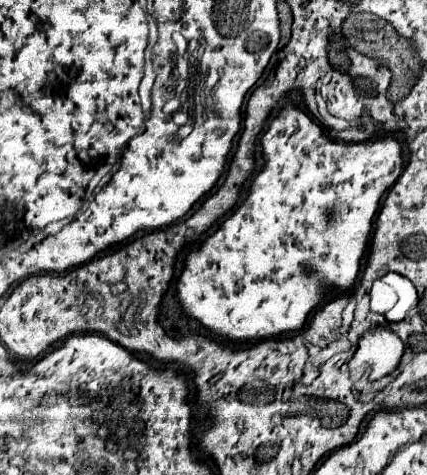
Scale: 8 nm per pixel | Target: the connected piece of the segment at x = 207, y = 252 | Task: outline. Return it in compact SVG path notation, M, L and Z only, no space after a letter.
M295 103L283 105L277 117L269 121L261 137L261 151L265 165L253 175L247 199L231 209L219 229L199 247L189 249L177 279L181 311L231 343L299 333L309 313L325 301L331 291L353 289L359 279L361 259L367 251L379 201L403 171L401 143L395 137L363 143L335 143L327 139L321 127Z

